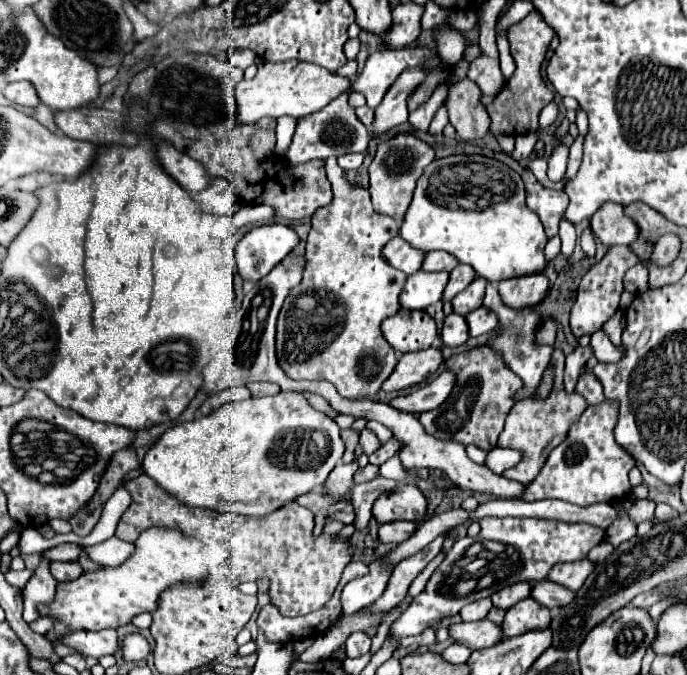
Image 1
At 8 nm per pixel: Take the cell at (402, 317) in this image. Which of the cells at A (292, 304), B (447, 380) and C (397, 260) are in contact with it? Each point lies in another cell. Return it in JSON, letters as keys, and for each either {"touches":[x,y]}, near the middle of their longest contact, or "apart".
{"A":{"touches":[384,335]},"B":"apart","C":"apart"}

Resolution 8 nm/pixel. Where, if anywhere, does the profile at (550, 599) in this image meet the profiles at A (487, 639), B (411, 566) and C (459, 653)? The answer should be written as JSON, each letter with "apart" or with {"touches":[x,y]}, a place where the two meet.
{"A":"apart","B":"apart","C":"apart"}

